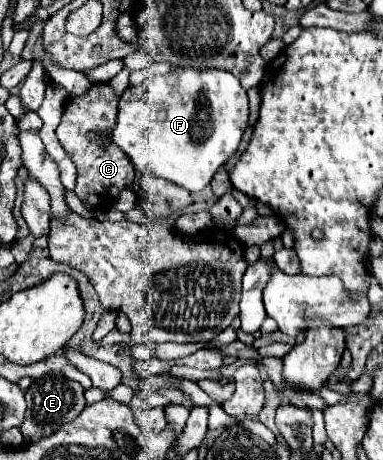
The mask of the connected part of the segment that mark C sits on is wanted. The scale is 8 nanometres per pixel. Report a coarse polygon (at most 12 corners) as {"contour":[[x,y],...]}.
{"contour":[[93,84],[69,98],[55,130],[77,166],[75,194],[111,206],[135,170],[113,142],[87,140],[115,126],[117,96]]}

